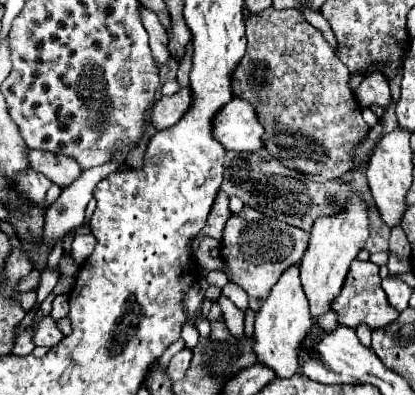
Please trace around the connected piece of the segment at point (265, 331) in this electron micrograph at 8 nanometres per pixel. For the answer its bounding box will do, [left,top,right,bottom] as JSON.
[253,267,313,379]

